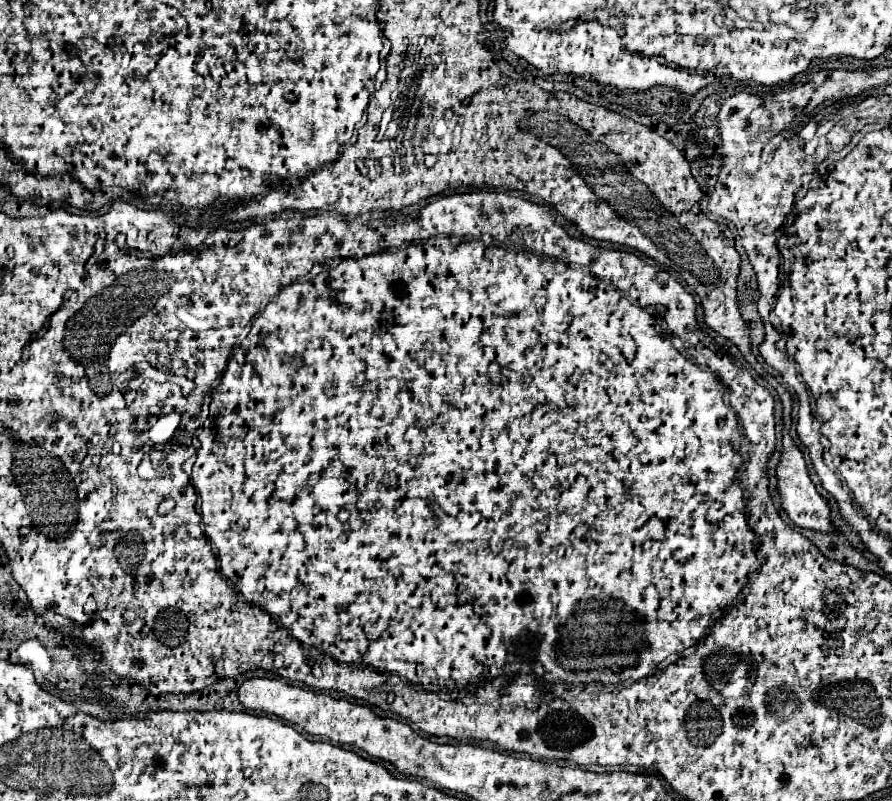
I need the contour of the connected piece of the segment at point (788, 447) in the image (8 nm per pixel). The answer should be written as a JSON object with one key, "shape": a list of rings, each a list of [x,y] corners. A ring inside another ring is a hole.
{"shape":[[[791,419],[785,421],[785,439],[783,439],[783,457],[781,457],[781,463],[777,467],[777,481],[779,481],[779,493],[781,493],[781,499],[783,499],[783,509],[787,511],[789,519],[797,525],[797,527],[803,527],[803,529],[811,529],[811,531],[823,531],[823,533],[831,533],[835,531],[833,529],[833,523],[831,523],[831,507],[827,503],[827,499],[823,499],[809,473],[807,473],[807,465],[805,465],[805,459],[803,459],[803,453],[797,449],[797,445],[793,443],[791,445],[791,435],[789,435],[789,427],[791,427]]]}

